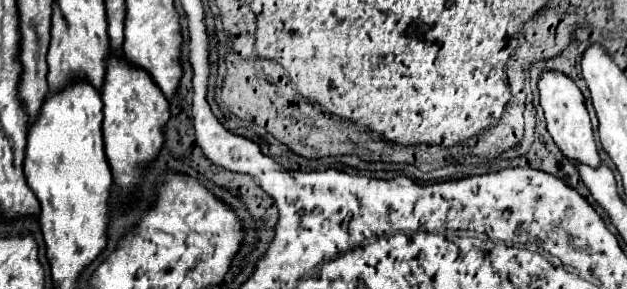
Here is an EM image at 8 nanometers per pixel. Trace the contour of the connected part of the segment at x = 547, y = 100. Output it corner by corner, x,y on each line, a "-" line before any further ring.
545,71
541,75
541,79
539,79
539,95
541,95
541,107
543,107
543,113
545,113
545,121
547,121
547,131
551,133
551,137
557,143
557,147
561,149
561,153
573,165
585,163
589,167
599,167
601,165
601,157
599,157
599,153
595,149
589,113
585,109
583,95
577,89
575,81
571,81
563,73

